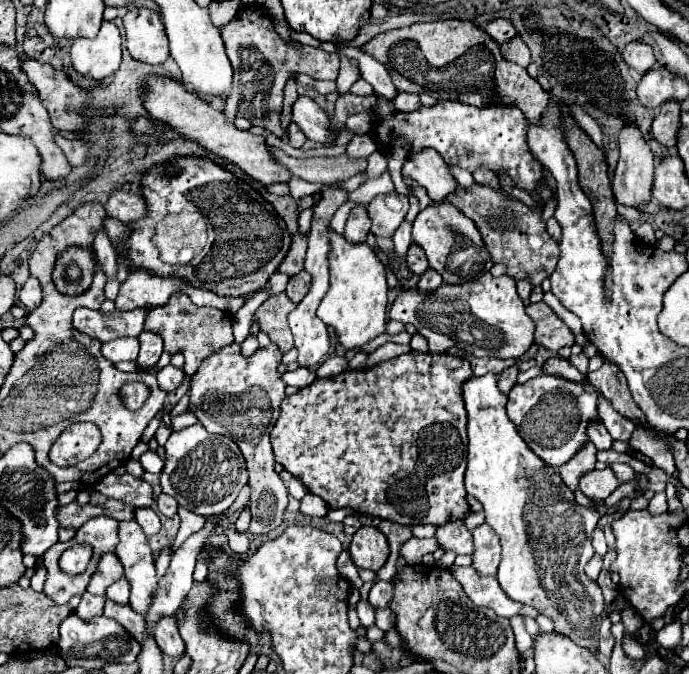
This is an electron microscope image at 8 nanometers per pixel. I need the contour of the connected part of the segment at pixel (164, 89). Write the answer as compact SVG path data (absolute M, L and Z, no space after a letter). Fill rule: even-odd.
M150 76L146 84L148 84L148 94L146 94L144 106L154 120L160 120L160 122L172 126L174 130L178 130L182 136L196 140L212 154L232 162L240 172L248 174L250 178L254 178L266 186L276 184L276 182L288 182L292 178L290 170L286 166L280 166L276 162L276 158L272 158L272 152L268 150L264 136L254 136L248 130L238 130L232 122L228 122L228 118L220 110L216 110L206 100L190 94L182 82Z

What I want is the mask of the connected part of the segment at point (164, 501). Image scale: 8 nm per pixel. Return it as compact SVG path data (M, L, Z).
M164 492L156 498L156 504L158 504L158 510L160 510L164 516L168 516L168 518L178 512L178 502L176 502L172 496L164 494Z

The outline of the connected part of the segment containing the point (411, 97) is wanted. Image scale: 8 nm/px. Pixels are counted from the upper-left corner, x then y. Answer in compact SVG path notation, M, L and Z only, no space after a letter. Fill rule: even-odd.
M400 92L394 100L394 106L398 112L414 112L422 108L420 96L418 94L408 94L408 92Z

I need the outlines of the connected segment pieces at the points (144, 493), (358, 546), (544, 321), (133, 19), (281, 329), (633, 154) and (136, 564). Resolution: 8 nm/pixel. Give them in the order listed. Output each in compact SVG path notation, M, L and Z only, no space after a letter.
M110 472L96 486L106 498L118 498L134 508L148 508L152 504L152 488L142 478L134 478L128 472Z
M374 526L358 528L348 552L358 568L368 568L374 572L378 572L384 566L390 554L386 536Z
M546 302L528 304L526 312L536 322L536 332L534 332L534 342L536 344L540 344L540 346L544 346L548 350L560 350L564 346L572 346L574 344L574 334L554 314L554 310Z
M130 8L122 20L130 56L146 64L164 64L168 58L168 38L160 16L150 8Z
M284 294L270 296L254 314L254 322L260 324L260 330L268 334L270 342L274 342L282 352L288 352L294 348L292 332L288 328L286 316L296 308L296 304Z
M624 124L620 132L620 162L612 176L612 192L620 204L638 206L650 200L654 158L634 124Z
M136 520L120 522L118 532L120 532L120 542L116 546L116 556L120 558L126 578L130 580L132 586L130 606L136 612L146 614L158 584L152 550L148 546L146 534L142 532Z

